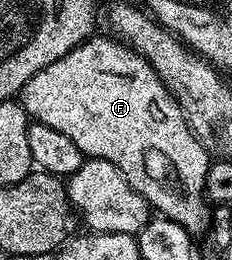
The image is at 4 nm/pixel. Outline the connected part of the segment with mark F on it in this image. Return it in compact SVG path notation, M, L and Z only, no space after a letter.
M88 38L65 57L53 61L41 73L37 73L24 85L21 92L23 108L32 120L65 133L73 145L87 159L104 159L117 165L125 181L141 197L146 199L160 216L172 219L188 231L192 237L206 232L213 218L212 208L205 198L207 171L211 168L212 156L197 141L189 129L177 101L165 89L157 73L147 61L126 43L114 38Z

